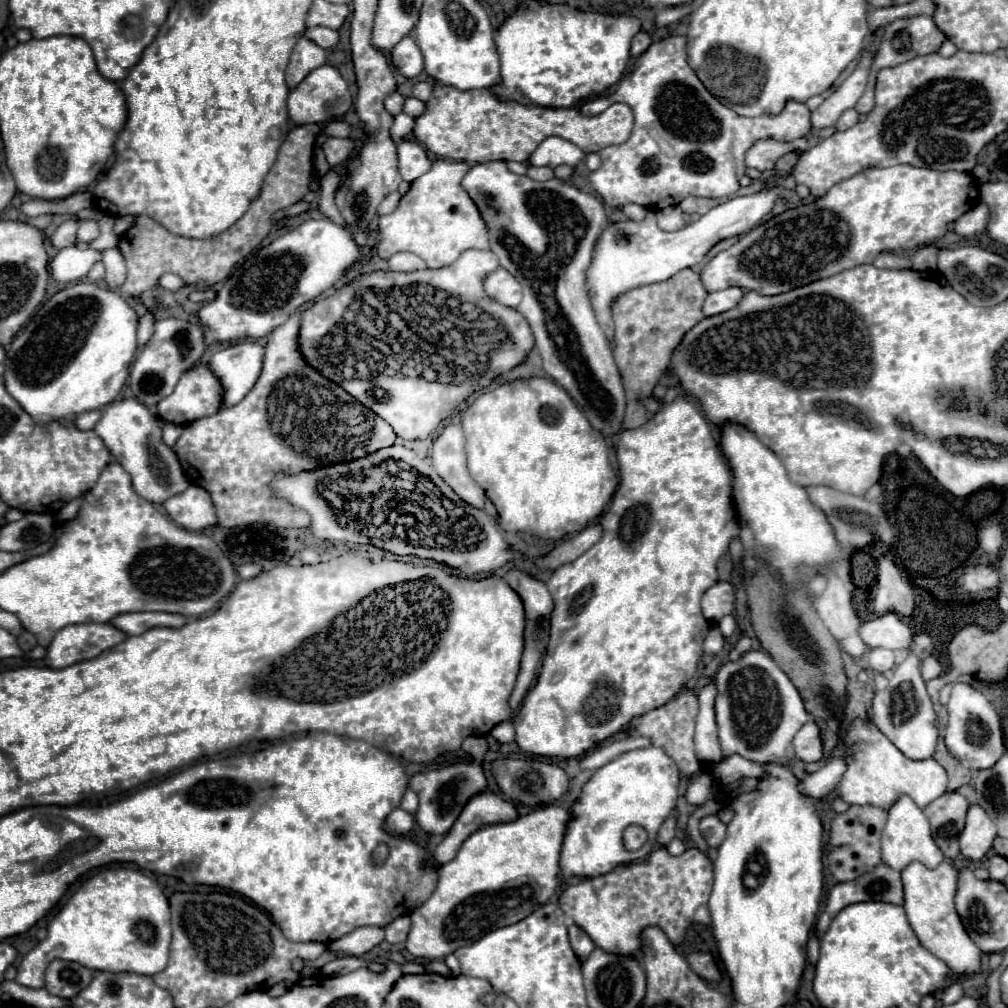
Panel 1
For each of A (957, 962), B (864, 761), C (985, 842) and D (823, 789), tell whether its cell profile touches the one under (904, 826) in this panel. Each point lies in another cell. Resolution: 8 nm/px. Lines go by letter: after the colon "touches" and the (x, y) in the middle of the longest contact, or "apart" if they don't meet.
A: touches (922, 864)
B: touches (910, 798)
C: apart
D: apart

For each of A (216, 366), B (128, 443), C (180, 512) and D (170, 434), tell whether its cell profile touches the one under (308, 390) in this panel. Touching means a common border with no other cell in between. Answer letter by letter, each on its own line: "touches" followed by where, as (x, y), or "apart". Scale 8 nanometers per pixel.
A: touches (253, 384)
B: touches (181, 466)
C: touches (210, 498)
D: touches (178, 437)

